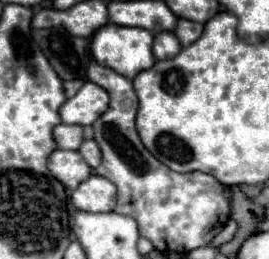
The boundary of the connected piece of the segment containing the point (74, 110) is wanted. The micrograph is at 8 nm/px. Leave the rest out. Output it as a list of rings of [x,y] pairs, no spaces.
[[[87,80],[83,88],[61,106],[59,110],[61,122],[79,126],[93,124],[107,110],[107,106],[109,106],[109,94],[95,82]]]

